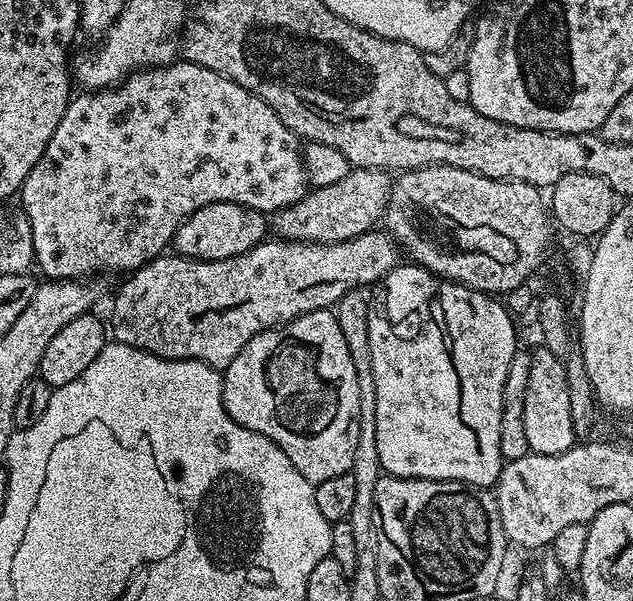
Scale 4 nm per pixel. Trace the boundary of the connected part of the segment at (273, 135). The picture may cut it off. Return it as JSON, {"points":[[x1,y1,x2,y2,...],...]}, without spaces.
{"points":[[174,61,167,66,155,66,137,71,128,78,104,90,81,92,74,97,69,107,63,112,63,120,59,120,59,128,55,128,55,136,47,140,47,148,43,148,43,156,39,156,39,164,31,168,27,180,19,191,20,209,24,210,31,224,33,237,33,257,36,265,41,265,44,277,49,280,71,278,85,280,90,276,101,276,108,270,125,270,132,272,139,269,152,258,160,258,177,235,177,229,199,208,212,202,234,202,240,206,249,206,252,210,276,212,295,204,307,193,305,181,305,165,301,162,299,139,285,127,283,120,263,99,255,96,247,88,235,84,221,74,211,72,194,62]]}

